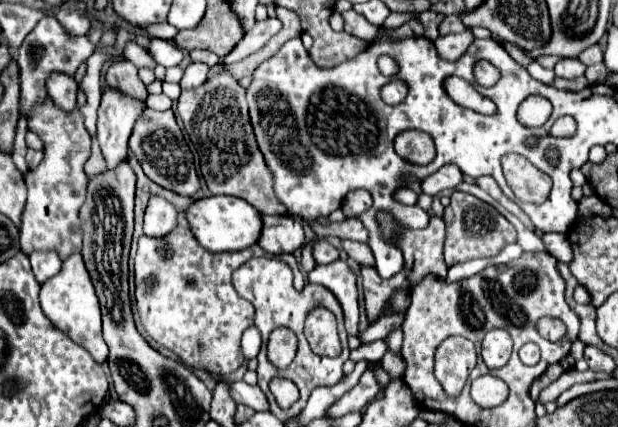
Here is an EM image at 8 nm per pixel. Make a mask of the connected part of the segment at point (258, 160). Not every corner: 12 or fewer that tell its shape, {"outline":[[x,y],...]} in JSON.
{"outline":[[227,72],[177,112],[211,194],[285,214],[245,88]]}

